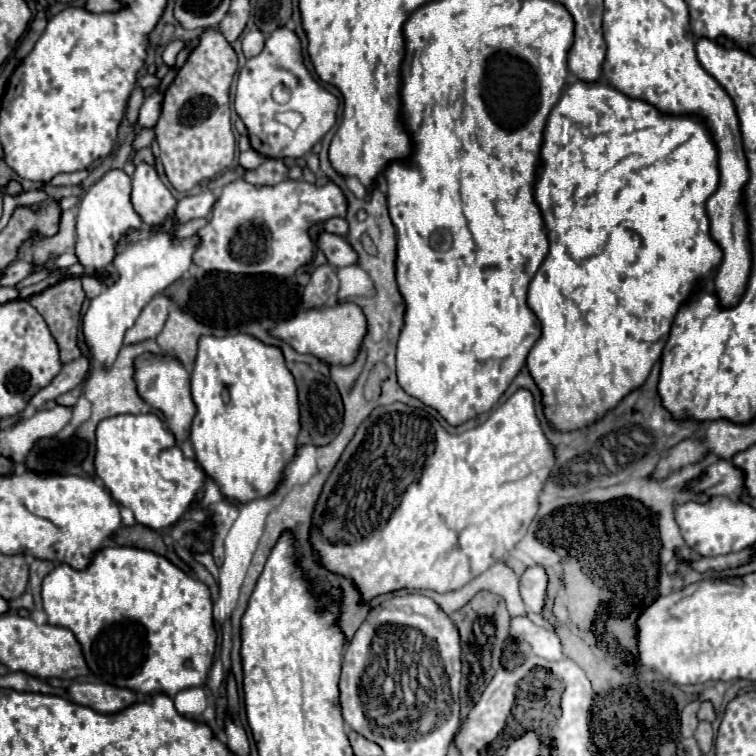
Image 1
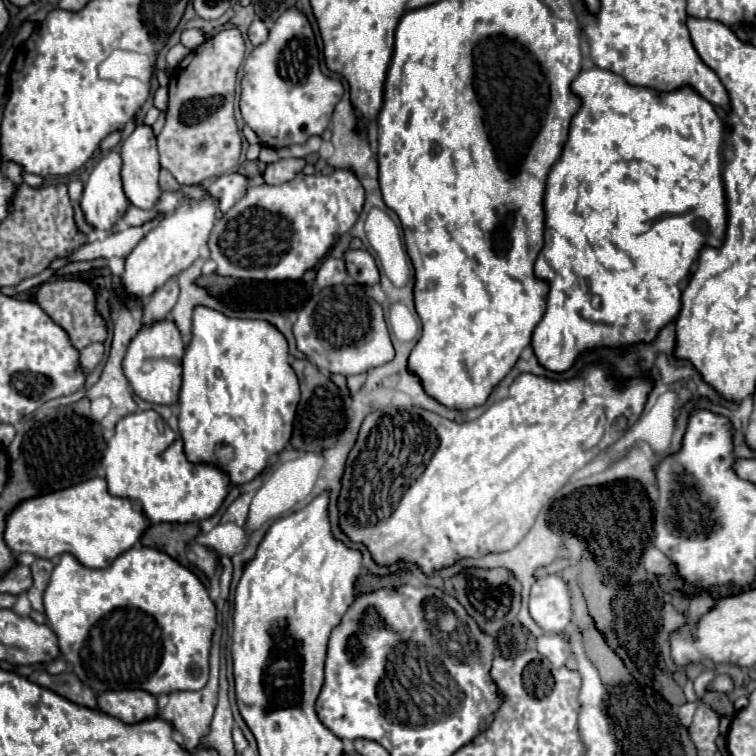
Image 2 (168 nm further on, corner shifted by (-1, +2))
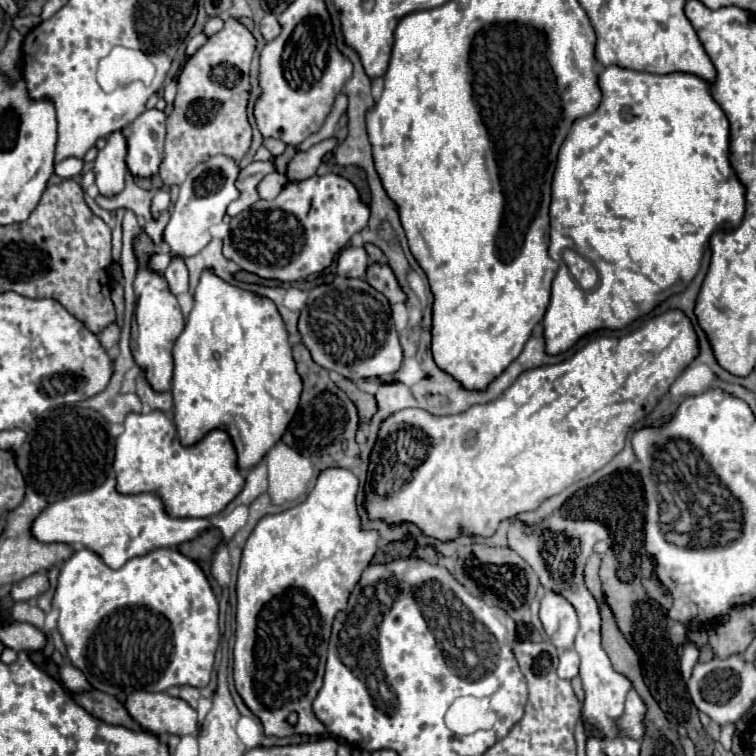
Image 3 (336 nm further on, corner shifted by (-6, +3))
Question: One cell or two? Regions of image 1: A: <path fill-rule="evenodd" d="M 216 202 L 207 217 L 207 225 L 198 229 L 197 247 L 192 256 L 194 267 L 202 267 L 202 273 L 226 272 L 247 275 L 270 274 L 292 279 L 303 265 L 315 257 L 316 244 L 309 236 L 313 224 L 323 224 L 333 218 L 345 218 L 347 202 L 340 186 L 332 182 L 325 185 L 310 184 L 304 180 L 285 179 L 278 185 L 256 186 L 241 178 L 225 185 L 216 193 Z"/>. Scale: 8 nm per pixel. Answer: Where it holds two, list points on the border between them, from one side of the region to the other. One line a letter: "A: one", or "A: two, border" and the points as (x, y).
A: one

